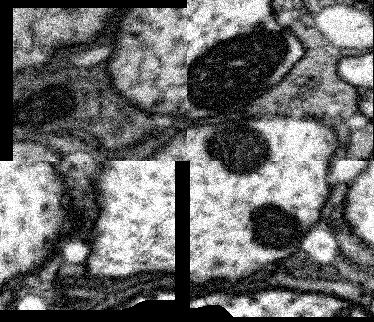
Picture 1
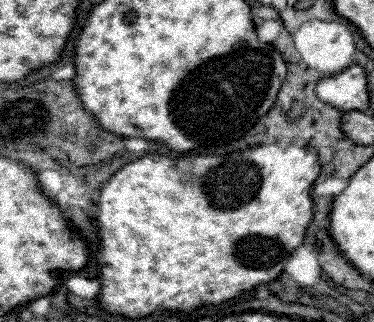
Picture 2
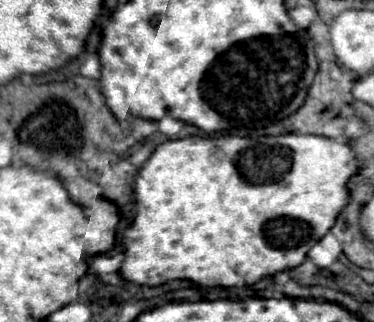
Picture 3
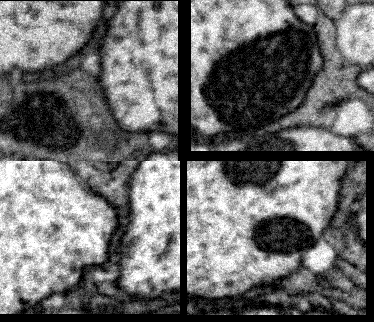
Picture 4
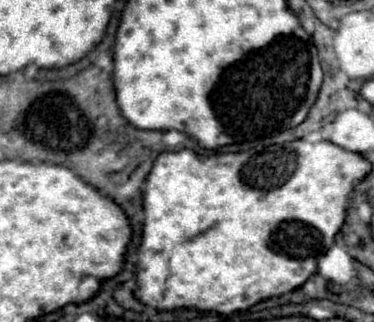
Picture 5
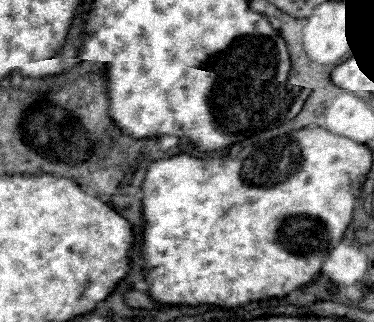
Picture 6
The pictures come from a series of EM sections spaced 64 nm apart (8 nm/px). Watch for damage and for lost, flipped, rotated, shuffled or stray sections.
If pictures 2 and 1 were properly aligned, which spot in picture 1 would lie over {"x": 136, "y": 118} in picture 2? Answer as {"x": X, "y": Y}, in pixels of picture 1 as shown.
{"x": 170, "y": 96}

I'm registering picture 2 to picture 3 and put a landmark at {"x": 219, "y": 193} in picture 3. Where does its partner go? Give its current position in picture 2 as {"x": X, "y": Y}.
{"x": 191, "y": 216}

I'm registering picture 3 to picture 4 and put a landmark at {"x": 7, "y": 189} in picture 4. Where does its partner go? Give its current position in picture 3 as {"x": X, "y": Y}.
{"x": 8, "y": 213}

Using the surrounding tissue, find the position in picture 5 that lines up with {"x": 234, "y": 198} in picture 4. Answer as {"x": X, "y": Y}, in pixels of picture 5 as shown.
{"x": 241, "y": 203}

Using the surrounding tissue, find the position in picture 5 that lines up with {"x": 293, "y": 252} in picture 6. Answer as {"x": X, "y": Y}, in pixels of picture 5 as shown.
{"x": 293, "y": 256}

